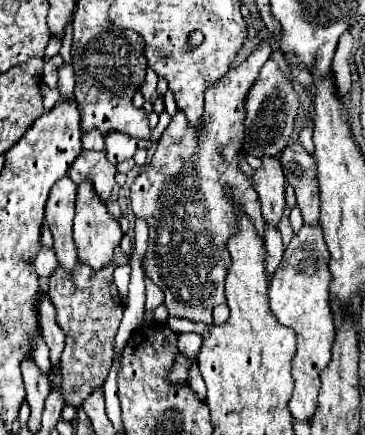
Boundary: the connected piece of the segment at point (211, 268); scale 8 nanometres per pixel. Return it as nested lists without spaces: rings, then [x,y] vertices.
[[[261,44],[253,54],[241,64],[241,68],[229,70],[217,84],[209,86],[205,92],[205,112],[201,128],[191,128],[187,124],[185,114],[179,110],[167,130],[163,132],[153,160],[147,168],[131,184],[131,210],[137,218],[145,218],[149,224],[149,248],[145,254],[145,270],[147,276],[163,290],[165,306],[169,316],[181,316],[191,322],[203,322],[207,326],[213,324],[213,306],[225,302],[225,276],[231,266],[231,256],[227,252],[227,240],[237,232],[237,210],[233,202],[237,202],[245,216],[249,216],[255,224],[259,238],[263,238],[265,222],[261,216],[259,196],[253,190],[249,178],[239,168],[239,152],[243,142],[243,120],[245,120],[245,96],[253,86],[261,66],[267,62],[271,54],[269,44]]]

